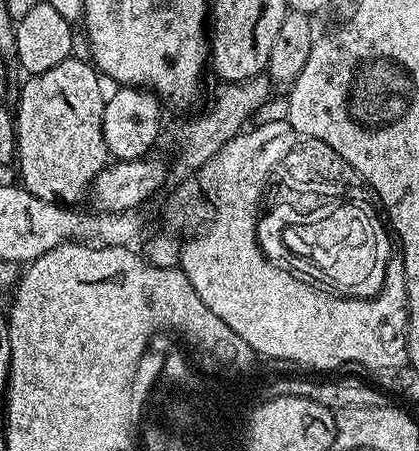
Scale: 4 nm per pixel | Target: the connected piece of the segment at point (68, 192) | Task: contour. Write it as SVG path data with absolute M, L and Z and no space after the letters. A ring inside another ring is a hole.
M71 57L60 61L60 65L52 65L48 73L29 76L18 95L16 166L22 174L20 183L33 195L49 203L78 205L81 199L85 200L90 184L106 168L111 158L110 150L104 145L102 128L108 95L105 90L102 92L103 80L99 72L83 59Z

